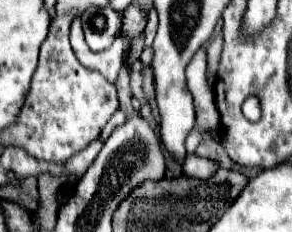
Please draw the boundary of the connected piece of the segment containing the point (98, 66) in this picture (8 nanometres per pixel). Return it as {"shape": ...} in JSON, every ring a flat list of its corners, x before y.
{"shape":[[77,17,71,23,71,47,73,47,75,55,77,55,77,59,81,61,81,65,99,71,103,77,107,77,109,83,117,83,117,75,119,75,119,69,123,65,123,55,125,55,125,51,129,47,129,41,127,39,123,39,119,35,109,49,99,51,99,53,93,53,87,47,85,39,83,39,81,17]]}

